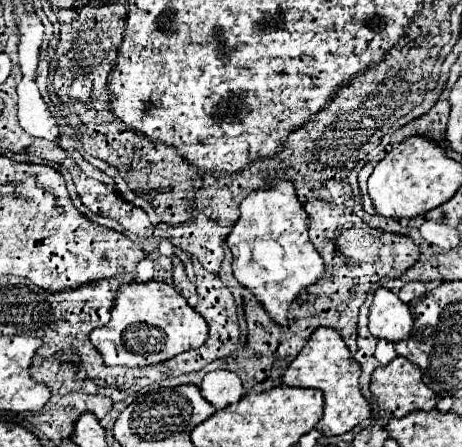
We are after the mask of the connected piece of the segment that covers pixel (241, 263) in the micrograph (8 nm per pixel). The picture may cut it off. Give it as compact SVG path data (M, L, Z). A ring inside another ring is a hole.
M279 179L271 189L251 191L239 209L241 217L227 237L227 245L233 253L233 275L257 297L273 323L285 325L287 309L299 291L317 283L325 273L323 259L309 241L309 217L297 201L293 183Z

